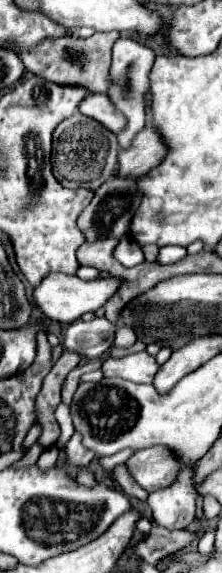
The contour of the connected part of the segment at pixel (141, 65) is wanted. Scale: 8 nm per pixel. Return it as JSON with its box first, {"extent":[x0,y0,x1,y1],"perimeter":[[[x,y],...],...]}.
{"extent":[107,38,155,148],"perimeter":[[[119,38],[113,46],[113,64],[111,64],[111,82],[109,82],[109,90],[107,96],[109,100],[115,104],[115,108],[127,118],[127,126],[117,134],[119,144],[125,148],[129,146],[129,142],[135,138],[137,130],[141,130],[145,126],[145,118],[147,118],[147,92],[149,92],[149,74],[155,62],[155,52],[131,38]]]}

